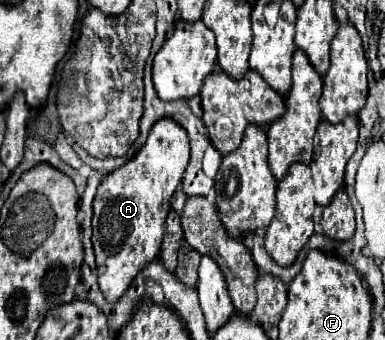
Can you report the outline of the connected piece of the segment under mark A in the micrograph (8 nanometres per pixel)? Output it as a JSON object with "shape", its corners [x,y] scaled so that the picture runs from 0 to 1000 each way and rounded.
{"shape":[[[413,350],[387,403],[382,421],[366,432],[366,444],[325,479],[314,497],[283,509],[268,538],[252,556],[252,579],[242,597],[242,732],[252,756],[252,826],[278,874],[278,885],[309,885],[319,862],[340,844],[356,803],[382,785],[397,762],[413,756],[423,685],[429,685],[429,644],[439,626],[439,585],[449,579],[455,556],[470,544],[481,497],[491,479],[491,403],[475,374],[465,374],[444,350]]]}

